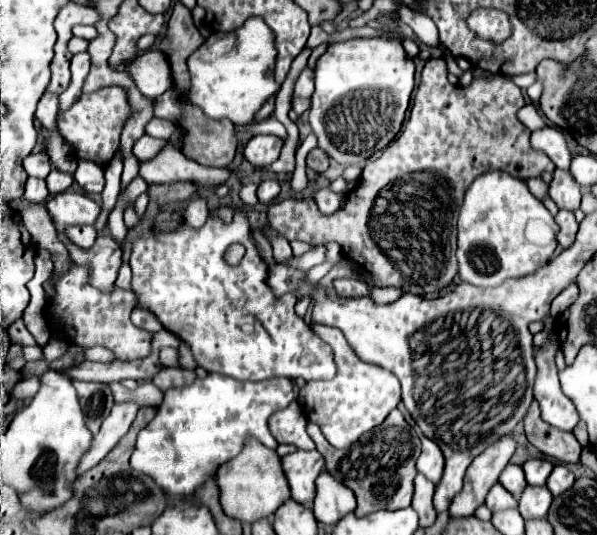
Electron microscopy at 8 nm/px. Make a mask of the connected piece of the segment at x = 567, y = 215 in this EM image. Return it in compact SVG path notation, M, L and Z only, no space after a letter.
M560 210L560 212L556 214L556 224L560 226L558 242L560 242L564 248L568 248L568 246L574 242L576 232L578 232L578 222L576 222L576 218L574 218L574 212L570 212L570 210Z

